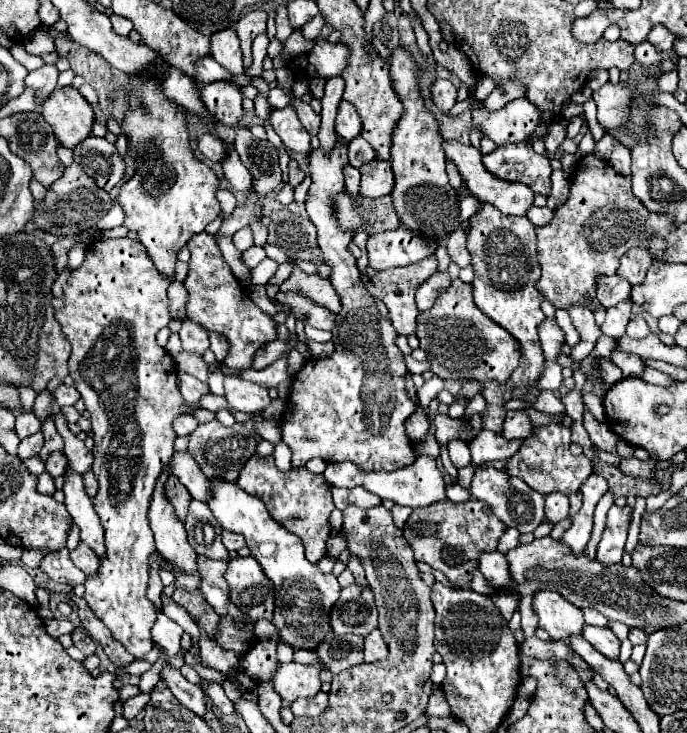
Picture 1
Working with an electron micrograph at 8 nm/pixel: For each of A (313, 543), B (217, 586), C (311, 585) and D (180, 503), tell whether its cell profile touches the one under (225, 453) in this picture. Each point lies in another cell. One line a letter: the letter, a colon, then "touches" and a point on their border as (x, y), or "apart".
A: touches (243, 466)
B: apart
C: touches (223, 480)
D: apart

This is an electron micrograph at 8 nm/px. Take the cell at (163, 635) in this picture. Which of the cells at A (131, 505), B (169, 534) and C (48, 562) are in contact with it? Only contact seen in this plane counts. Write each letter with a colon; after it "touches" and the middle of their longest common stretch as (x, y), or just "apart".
A: touches (151, 629)
B: apart
C: apart

